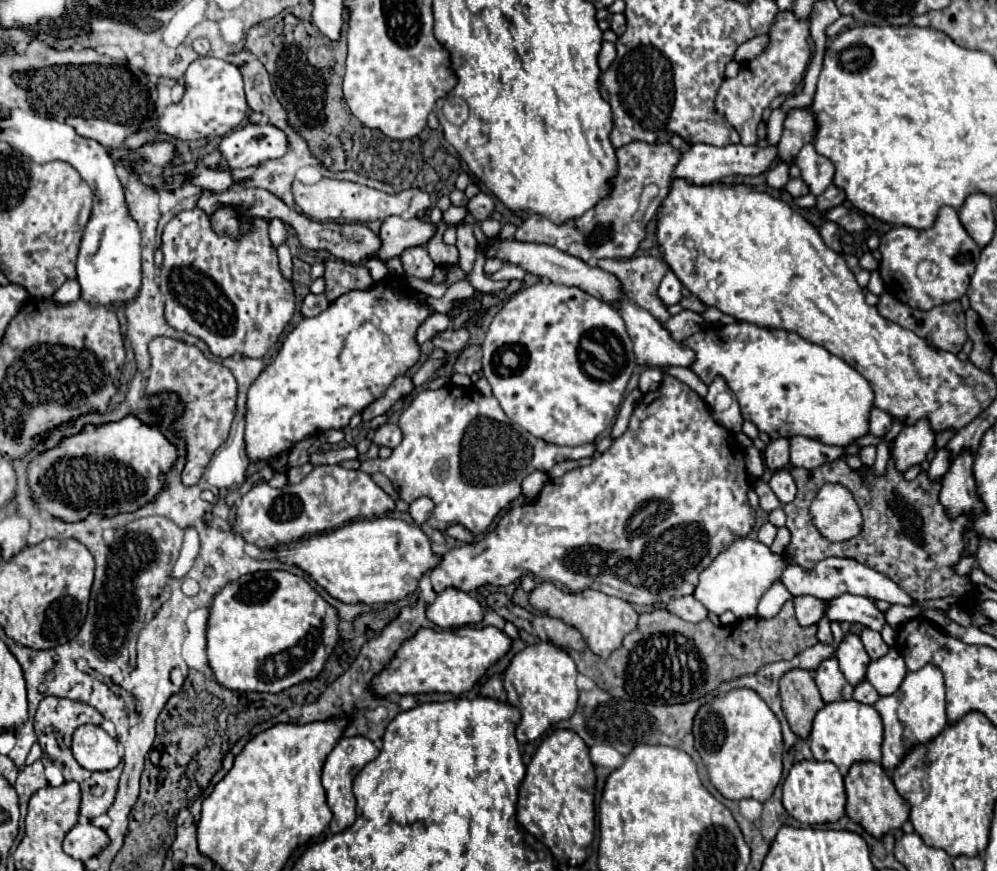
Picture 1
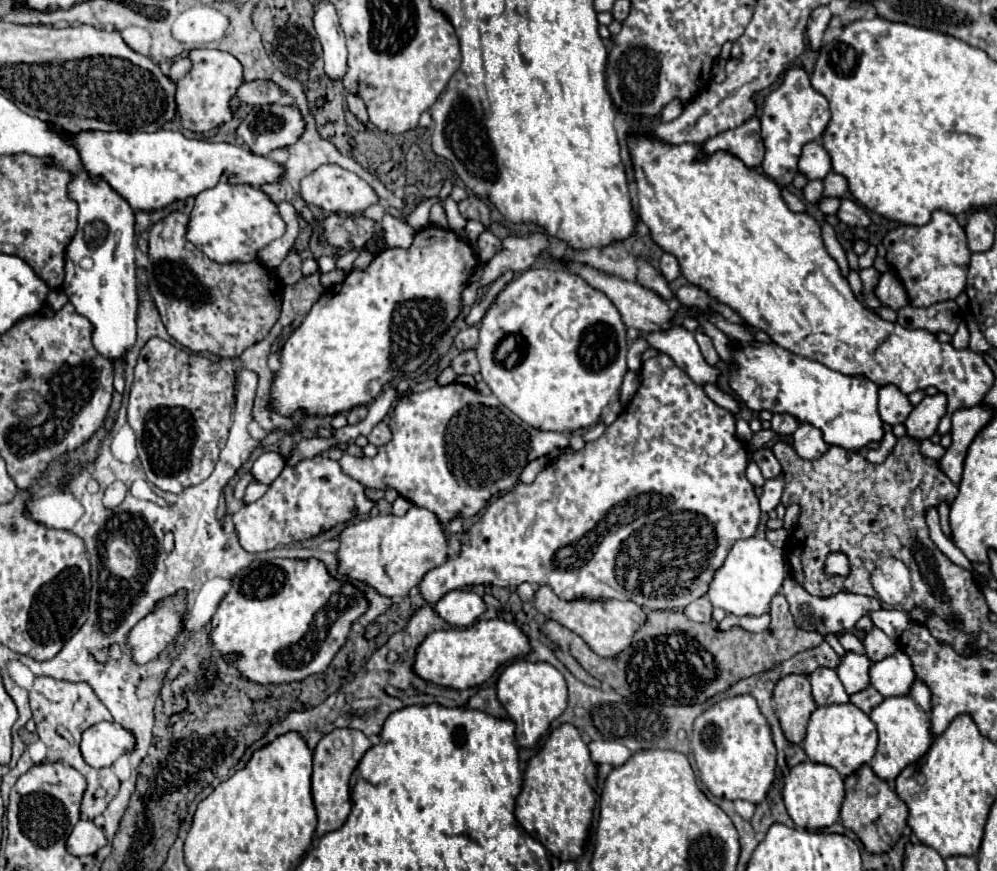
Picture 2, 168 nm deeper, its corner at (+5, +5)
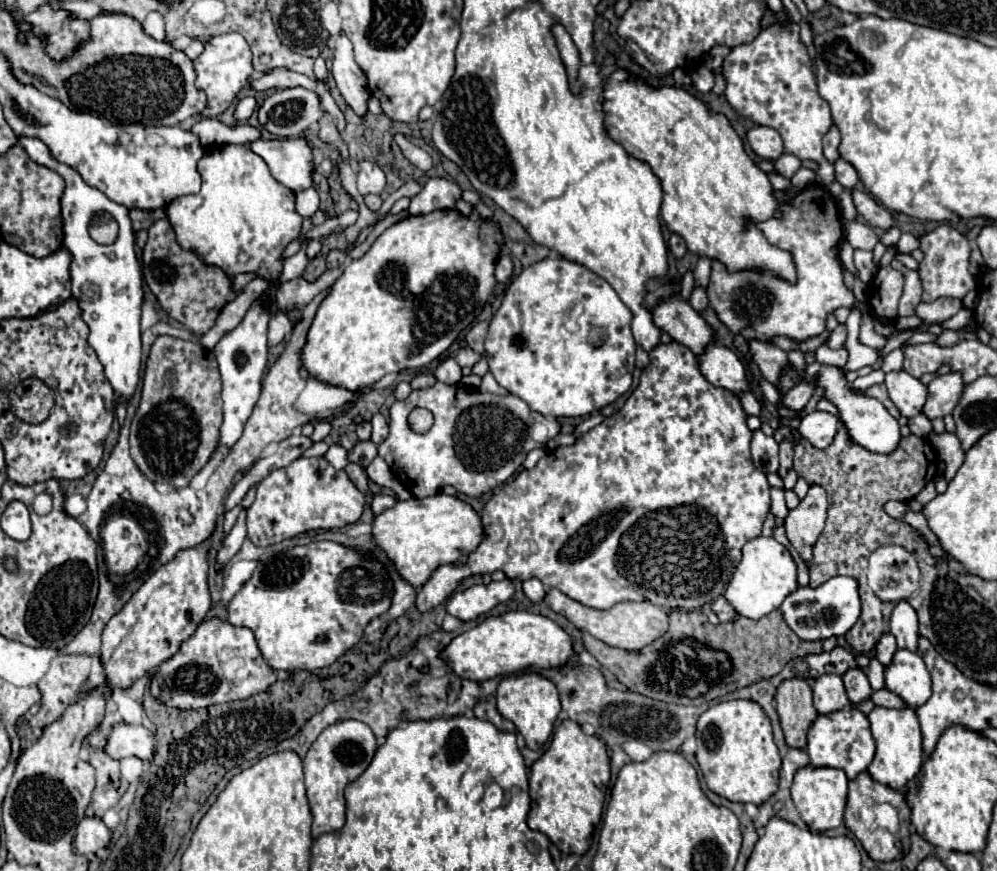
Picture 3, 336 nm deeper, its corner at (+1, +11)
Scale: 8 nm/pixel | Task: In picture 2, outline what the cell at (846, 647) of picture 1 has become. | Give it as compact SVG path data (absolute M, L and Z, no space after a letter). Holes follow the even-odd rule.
M848 652L842 658L840 666L836 668L836 674L838 674L838 678L844 684L848 694L856 694L856 692L864 690L870 684L870 676L868 676L870 664L872 662L866 656L852 654L852 652Z

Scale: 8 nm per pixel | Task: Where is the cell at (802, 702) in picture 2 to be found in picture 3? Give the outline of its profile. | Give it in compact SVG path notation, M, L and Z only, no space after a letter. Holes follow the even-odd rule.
M788 678L778 686L776 710L782 722L786 744L806 748L806 734L818 716L812 704L812 688L804 678Z

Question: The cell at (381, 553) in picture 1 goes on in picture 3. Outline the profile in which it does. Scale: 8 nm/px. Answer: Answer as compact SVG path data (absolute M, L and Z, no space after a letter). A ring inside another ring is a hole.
M436 494L430 498L410 498L384 510L372 522L372 540L394 564L396 572L414 588L420 588L430 574L442 566L452 564L460 556L470 554L482 542L480 516L460 498Z

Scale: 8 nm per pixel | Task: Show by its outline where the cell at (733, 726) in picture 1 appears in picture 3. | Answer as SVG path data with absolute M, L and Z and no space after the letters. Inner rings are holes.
M724 700L714 706L710 706L700 718L698 718L698 730L696 730L696 760L704 774L704 780L712 792L716 792L722 798L728 798L732 802L752 802L760 806L766 802L776 790L778 790L778 774L780 774L780 754L772 740L772 726L766 718L766 712L750 700Z

